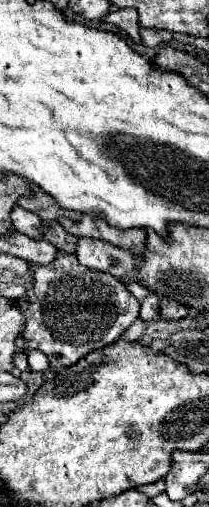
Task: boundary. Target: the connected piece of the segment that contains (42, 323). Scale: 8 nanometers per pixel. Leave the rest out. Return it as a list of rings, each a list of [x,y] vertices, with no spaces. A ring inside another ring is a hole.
[[[58,252],[56,262],[52,262],[50,266],[32,264],[32,268],[34,268],[34,288],[28,290],[20,300],[16,300],[16,306],[22,308],[26,318],[24,338],[28,340],[28,348],[42,350],[48,356],[52,370],[72,366],[88,352],[94,352],[102,346],[112,344],[138,318],[140,302],[126,290],[126,286],[118,278],[84,268],[82,264],[78,264],[74,254]]]

